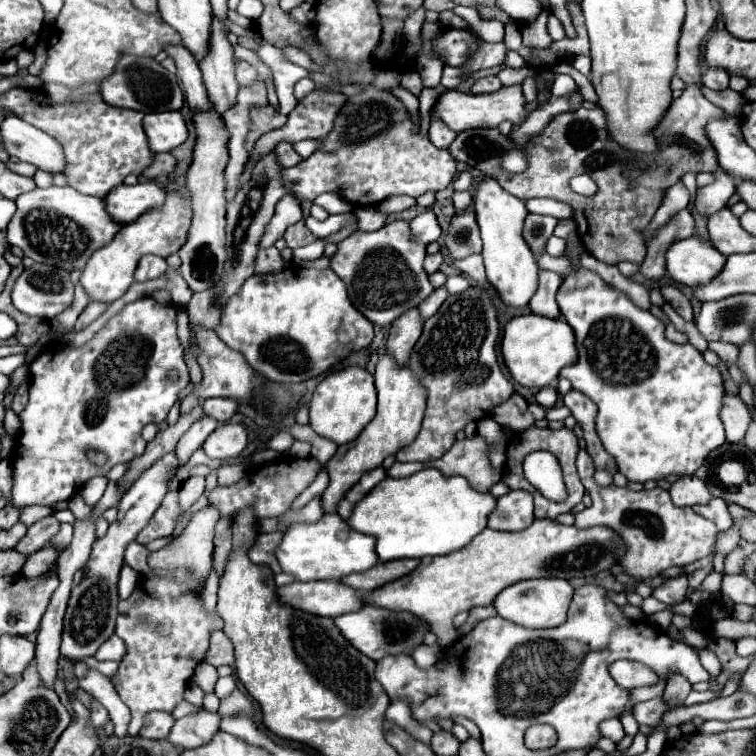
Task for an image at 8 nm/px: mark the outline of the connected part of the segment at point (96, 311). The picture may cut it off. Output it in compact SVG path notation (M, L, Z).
M89 303L89 305L85 307L85 311L79 315L79 319L77 319L77 323L75 323L75 331L85 329L85 327L87 327L89 323L93 323L105 309L107 309L105 303Z

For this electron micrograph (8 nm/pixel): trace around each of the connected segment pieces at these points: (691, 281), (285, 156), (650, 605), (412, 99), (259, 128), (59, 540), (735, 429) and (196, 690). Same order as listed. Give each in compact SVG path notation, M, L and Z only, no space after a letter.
M691 235L683 241L675 241L667 251L667 273L683 285L705 285L725 267L725 255L719 253L711 241Z
M281 143L279 147L275 147L275 155L277 155L277 163L281 163L281 167L291 167L301 161L301 157L293 151L291 143Z
M647 597L647 599L643 599L643 603L641 603L641 611L643 611L645 615L653 615L653 613L665 609L665 607L667 607L665 603L661 603L661 601L653 599L653 597Z
M401 85L393 87L393 89L391 89L391 93L393 93L393 95L397 95L397 97L405 103L405 107L407 107L407 111L409 111L411 119L415 121L415 125L419 125L419 101L417 101L417 97L415 97L413 93L409 93L407 89L403 89Z
M271 105L267 107L259 107L253 111L253 127L251 127L251 133L247 137L247 151L251 153L253 149L253 143L265 133L265 131L273 131L273 129L279 129L281 125L285 125L285 115L277 113Z
M61 523L59 533L49 541L51 547L57 547L57 551L65 551L65 547L71 543L71 535L73 535L73 525L71 523Z
M725 391L723 407L721 407L721 421L725 427L725 435L729 443L741 443L745 431L751 423L751 415L747 405L741 401L739 395L731 395Z
M189 683L189 687L185 689L185 701L189 701L189 703L193 703L193 705L197 705L197 707L201 707L203 705L203 697L205 697L205 693L201 691L201 687L197 687L195 683Z

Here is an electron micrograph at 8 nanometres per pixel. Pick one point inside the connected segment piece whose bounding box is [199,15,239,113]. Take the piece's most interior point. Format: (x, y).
(218, 70)

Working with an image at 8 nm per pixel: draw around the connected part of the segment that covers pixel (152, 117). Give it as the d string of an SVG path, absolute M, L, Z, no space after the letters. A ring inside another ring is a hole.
M179 111L147 113L143 119L143 127L153 153L171 151L187 139L187 127Z

